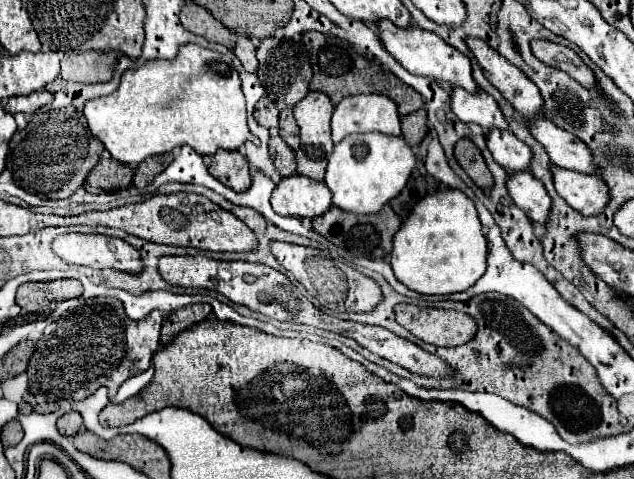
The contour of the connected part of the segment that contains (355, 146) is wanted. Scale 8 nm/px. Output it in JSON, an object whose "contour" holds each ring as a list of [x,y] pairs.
{"contour":[[[380,132],[352,134],[344,142],[334,146],[334,152],[326,168],[326,186],[332,192],[332,202],[346,212],[354,214],[376,214],[396,198],[406,186],[412,170],[416,166],[416,156],[404,138],[386,136]]]}

